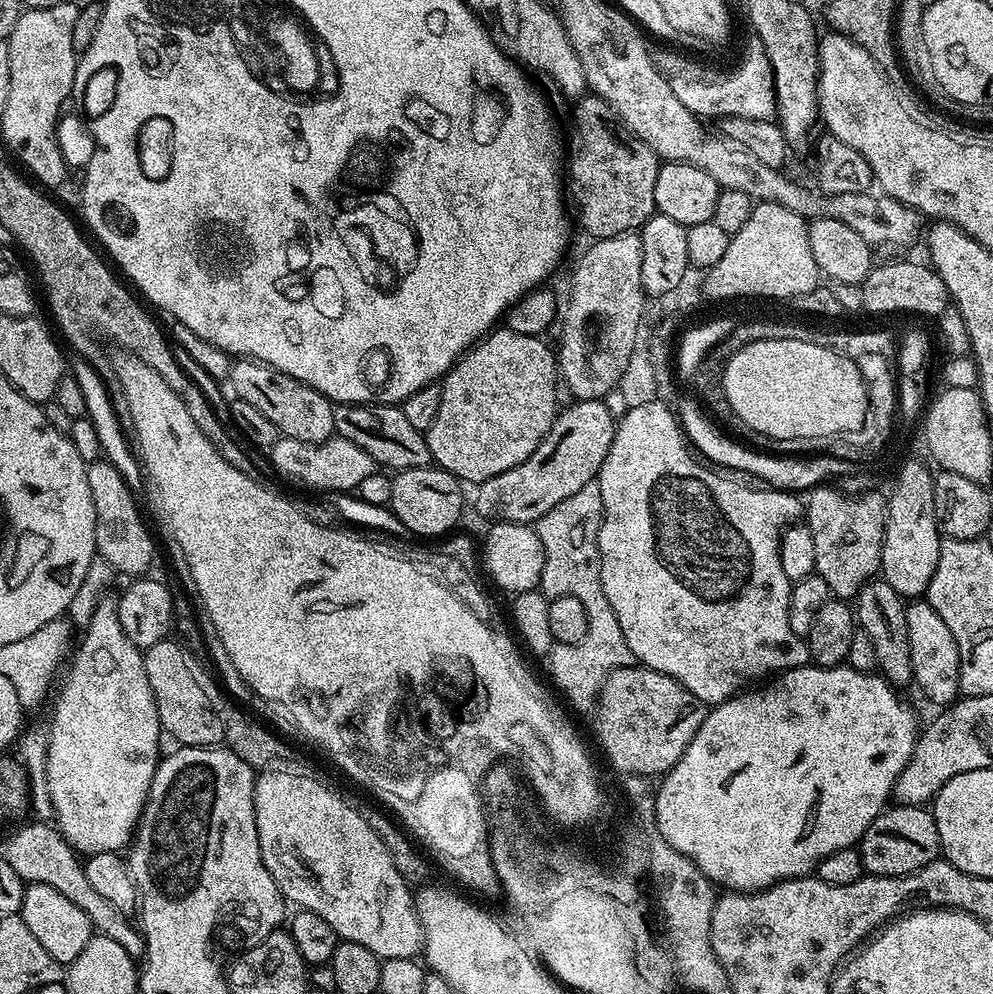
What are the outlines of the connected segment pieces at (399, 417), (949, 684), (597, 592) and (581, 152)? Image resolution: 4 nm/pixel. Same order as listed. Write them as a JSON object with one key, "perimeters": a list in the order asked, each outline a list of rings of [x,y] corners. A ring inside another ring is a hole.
{"perimeters":[[[[336,404],[333,407],[335,435],[345,436],[354,446],[362,446],[377,465],[388,470],[426,468],[433,463],[425,433],[410,426],[403,407],[395,404]]],[[[916,598],[905,607],[906,630],[910,638],[910,662],[915,687],[920,687],[936,706],[947,706],[961,695],[960,651],[954,634],[946,627],[946,622],[938,615],[938,610],[928,604],[927,599]]],[[[593,482],[582,486],[582,490],[578,490],[578,494],[570,494],[570,498],[566,498],[566,502],[558,502],[558,506],[554,506],[554,510],[542,514],[542,518],[537,520],[534,525],[544,551],[539,591],[549,598],[554,596],[578,598],[578,602],[582,602],[582,606],[586,609],[586,618],[588,619],[586,638],[582,638],[582,642],[577,644],[553,643],[552,650],[546,657],[546,663],[548,663],[549,670],[552,671],[553,682],[564,691],[565,698],[578,711],[588,713],[593,711],[594,701],[597,699],[600,685],[604,683],[605,678],[614,670],[630,668],[637,663],[637,658],[630,650],[630,646],[626,646],[626,638],[622,638],[622,626],[618,626],[618,618],[614,618],[614,610],[610,610],[610,602],[606,602],[606,594],[602,590],[598,534],[603,517],[602,490],[599,483]]],[[[586,94],[576,103],[570,152],[566,154],[566,184],[570,186],[568,196],[574,202],[578,220],[596,240],[635,231],[655,213],[653,190],[660,159],[640,139],[631,137],[630,143],[627,142],[618,132],[619,127],[611,121],[612,109],[600,96]]]]}

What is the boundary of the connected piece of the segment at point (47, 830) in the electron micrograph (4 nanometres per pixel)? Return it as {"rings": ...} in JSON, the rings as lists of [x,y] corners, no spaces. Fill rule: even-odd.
{"rings":[[[48,822],[35,823],[24,824],[17,832],[12,832],[8,836],[8,845],[2,852],[2,858],[10,862],[14,874],[21,876],[28,884],[54,886],[58,894],[66,894],[66,898],[70,898],[70,902],[74,902],[74,906],[78,906],[78,910],[82,910],[82,914],[90,918],[93,929],[99,935],[114,938],[114,942],[121,944],[134,958],[143,957],[144,938],[140,935],[137,925],[133,921],[131,924],[128,921],[131,919],[125,913],[110,906],[110,902],[106,902],[106,898],[102,898],[102,894],[98,894],[98,890],[90,886],[76,849],[69,846],[64,835],[60,833],[59,827]]]}

